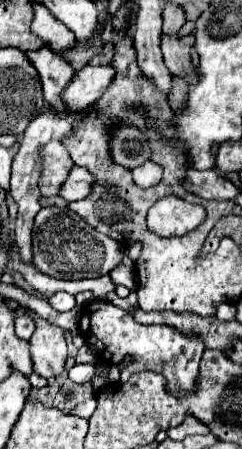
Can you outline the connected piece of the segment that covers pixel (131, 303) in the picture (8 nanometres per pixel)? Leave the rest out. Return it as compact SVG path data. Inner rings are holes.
M110 292L105 298L96 298L97 302L111 302L111 304L120 307L129 313L133 314L135 308L138 306L138 299L136 292L131 292L126 298L119 298L115 292Z

